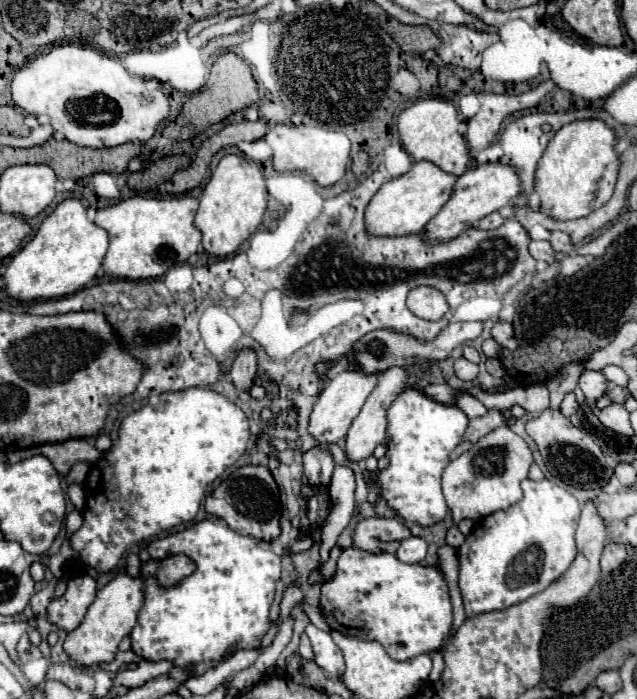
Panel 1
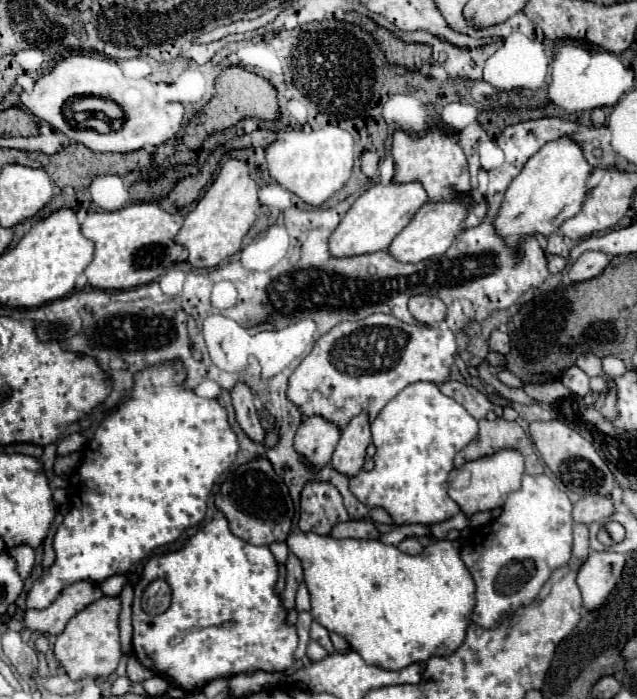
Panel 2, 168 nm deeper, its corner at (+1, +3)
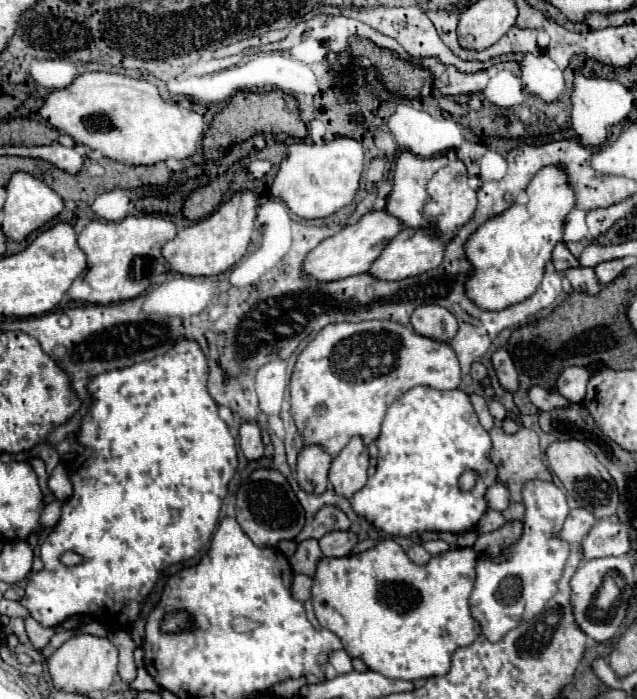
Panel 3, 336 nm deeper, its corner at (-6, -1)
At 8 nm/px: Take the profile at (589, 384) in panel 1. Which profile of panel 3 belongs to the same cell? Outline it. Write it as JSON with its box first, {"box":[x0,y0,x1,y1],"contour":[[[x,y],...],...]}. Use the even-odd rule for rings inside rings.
{"box":[558,367,590,403],"contour":[[[566,367],[558,377],[558,393],[570,403],[582,403],[590,371],[584,367]]]}

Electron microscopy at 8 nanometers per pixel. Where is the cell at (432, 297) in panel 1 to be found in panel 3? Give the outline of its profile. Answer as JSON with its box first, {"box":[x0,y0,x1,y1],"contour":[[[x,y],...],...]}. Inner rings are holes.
{"box":[410,305,458,341],"contour":[[[420,305],[420,307],[416,307],[410,323],[412,323],[416,333],[426,335],[426,337],[434,337],[434,339],[440,339],[440,341],[450,341],[458,331],[456,317],[440,305]]]}

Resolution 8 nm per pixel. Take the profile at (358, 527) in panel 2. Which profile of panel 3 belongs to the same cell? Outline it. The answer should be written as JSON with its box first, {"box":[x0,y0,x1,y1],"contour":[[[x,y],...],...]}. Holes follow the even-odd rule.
{"box":[320,531,358,557],"contour":[[[332,531],[320,539],[320,549],[326,557],[344,557],[358,543],[358,535],[352,531]]]}

